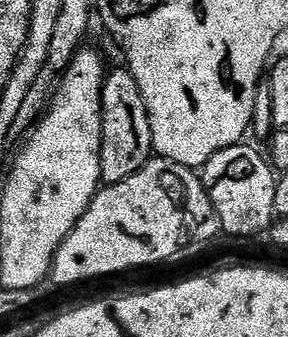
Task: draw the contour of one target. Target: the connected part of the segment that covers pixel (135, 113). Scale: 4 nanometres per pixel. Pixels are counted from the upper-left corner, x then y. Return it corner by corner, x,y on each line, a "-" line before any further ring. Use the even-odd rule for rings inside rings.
120,67
107,74
102,87
102,143
100,144
100,179
104,185
117,185
140,168
153,160
152,136
150,135
150,119
146,111
146,103
142,99
142,91
138,91
138,83
134,75
126,67

